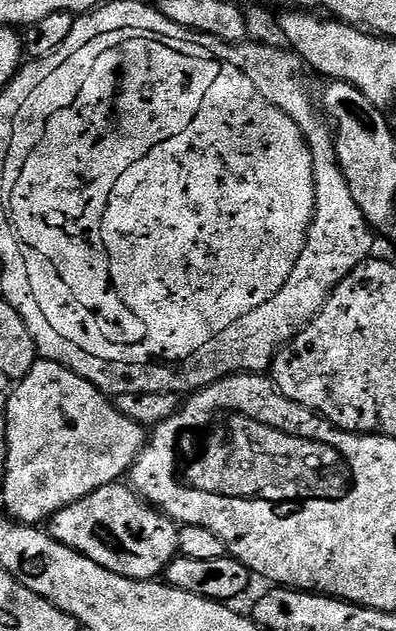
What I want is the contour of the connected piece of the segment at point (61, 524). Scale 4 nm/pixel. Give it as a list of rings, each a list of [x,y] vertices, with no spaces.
[[[121,481],[108,483],[106,487],[97,487],[90,495],[66,504],[60,511],[54,512],[48,520],[47,530],[55,541],[65,543],[73,551],[78,551],[83,557],[95,561],[95,565],[103,565],[103,569],[119,573],[128,579],[152,580],[160,576],[163,564],[174,558],[177,551],[178,528],[173,520],[146,503],[132,486]]]

